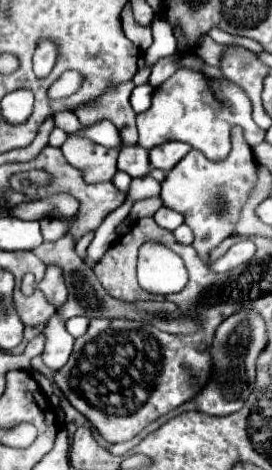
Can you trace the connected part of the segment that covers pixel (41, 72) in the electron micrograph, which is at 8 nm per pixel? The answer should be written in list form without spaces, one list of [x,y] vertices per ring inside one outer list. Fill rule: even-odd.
[[[43,40],[38,45],[33,57],[33,71],[36,77],[48,77],[57,59],[57,47],[51,40]]]

